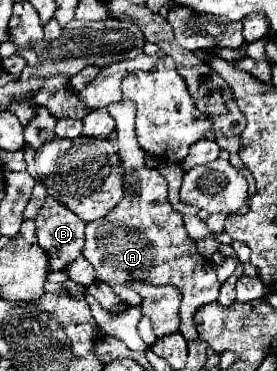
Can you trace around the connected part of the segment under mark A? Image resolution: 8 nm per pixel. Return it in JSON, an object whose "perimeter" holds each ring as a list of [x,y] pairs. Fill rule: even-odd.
{"perimeter":[[[136,168],[128,184],[138,184],[136,194],[126,194],[120,204],[108,212],[108,216],[86,224],[86,244],[82,254],[94,266],[96,280],[111,286],[114,295],[129,307],[138,306],[141,302],[140,296],[131,288],[134,281],[154,286],[176,286],[182,294],[178,312],[180,334],[192,342],[198,338],[194,312],[204,302],[214,302],[219,295],[220,282],[216,270],[212,268],[212,262],[198,254],[196,242],[186,234],[182,214],[170,206],[166,180],[158,170]]]}

